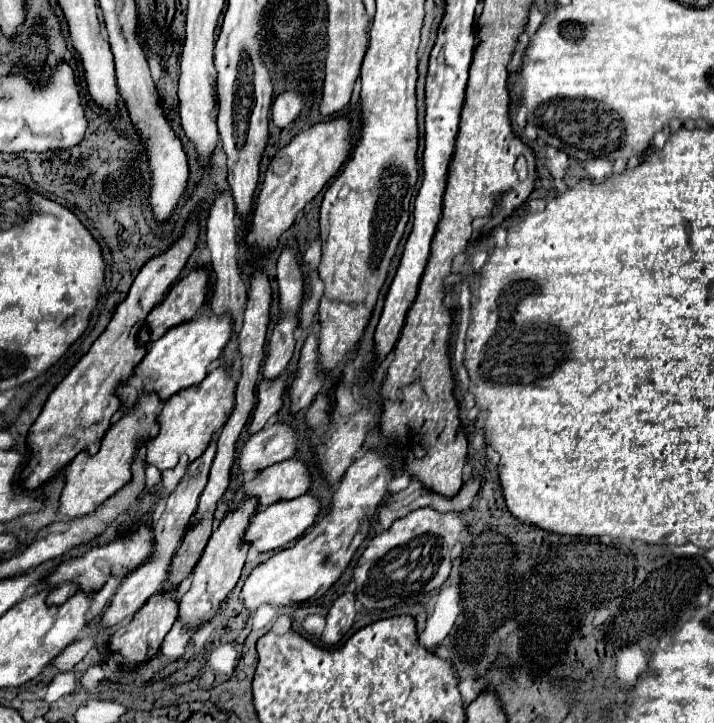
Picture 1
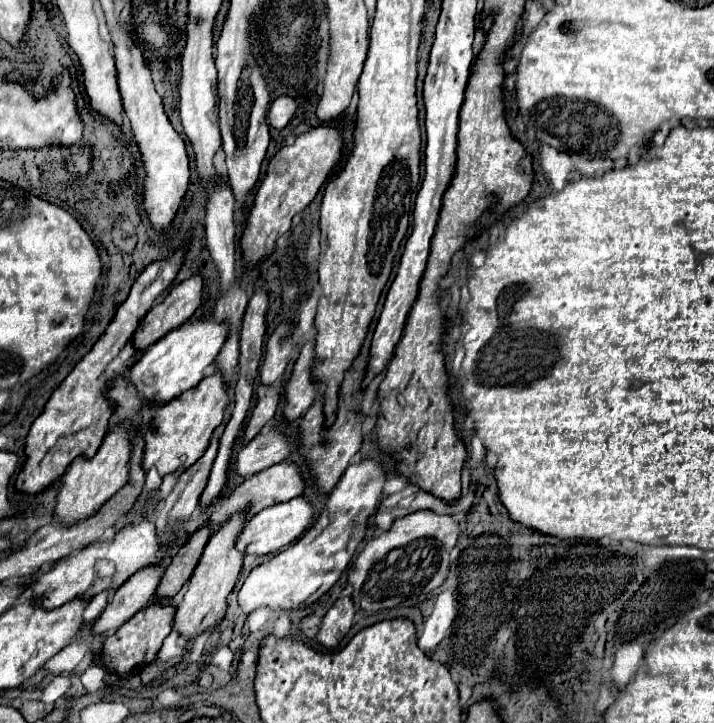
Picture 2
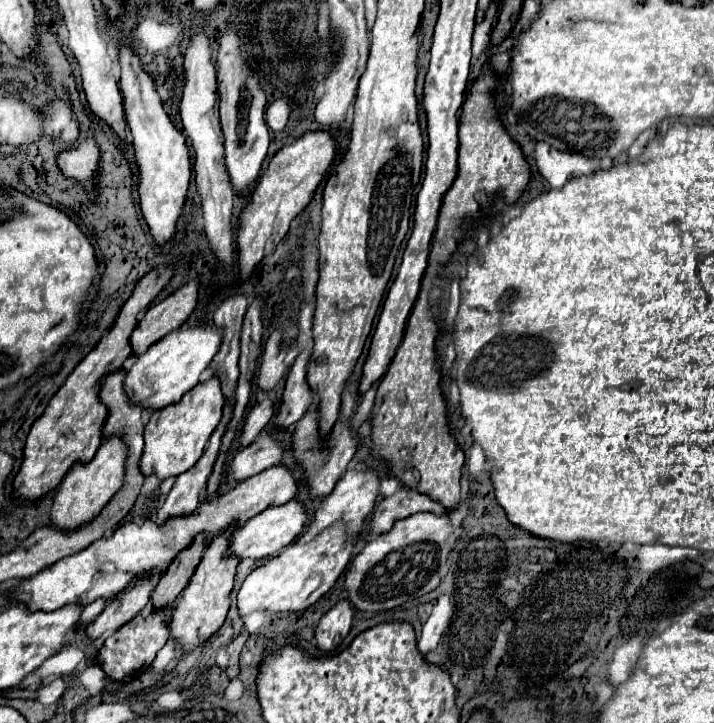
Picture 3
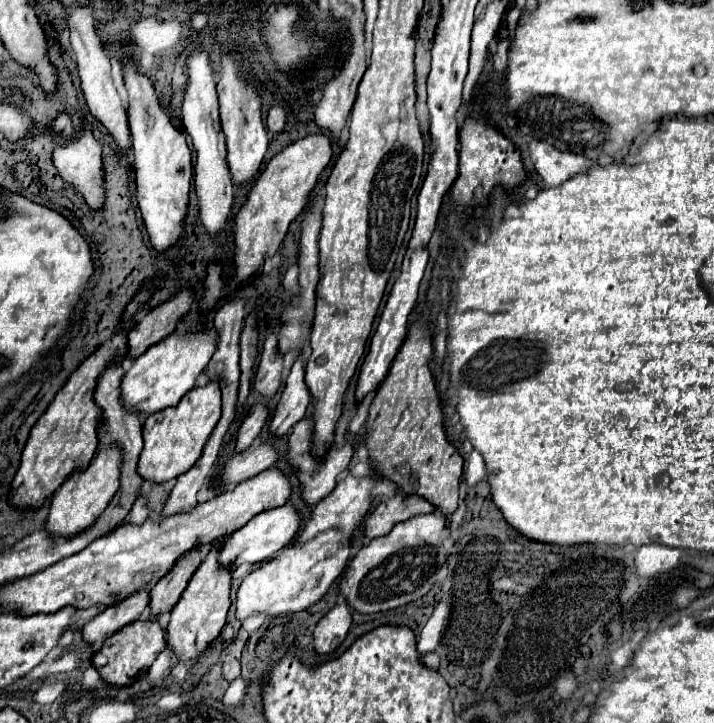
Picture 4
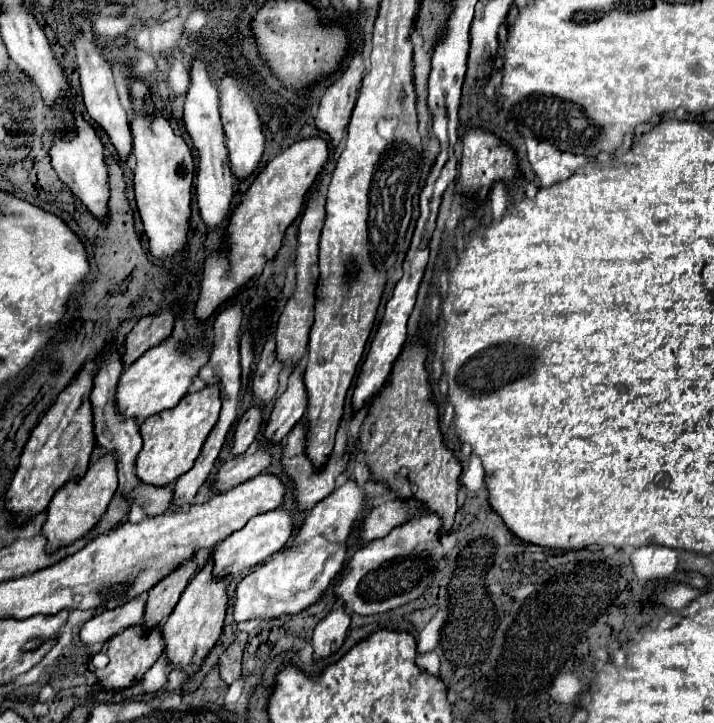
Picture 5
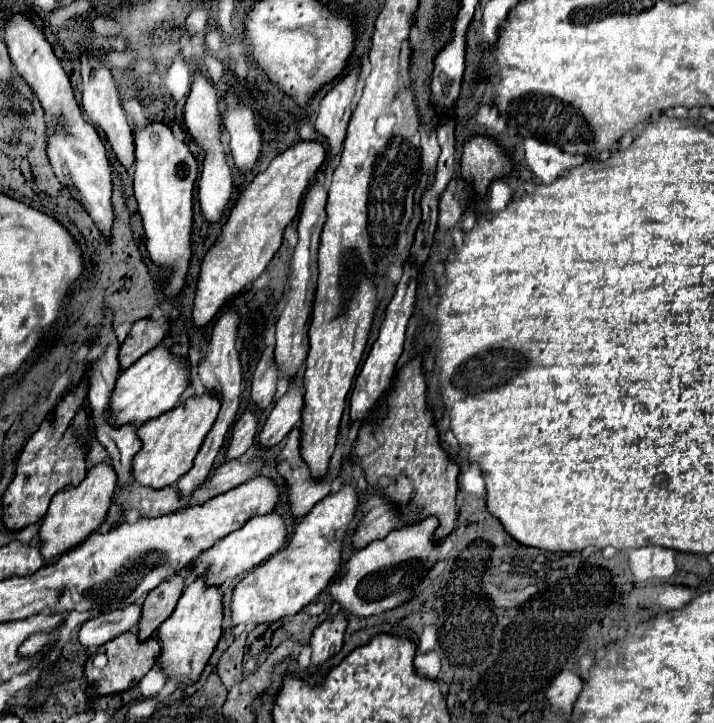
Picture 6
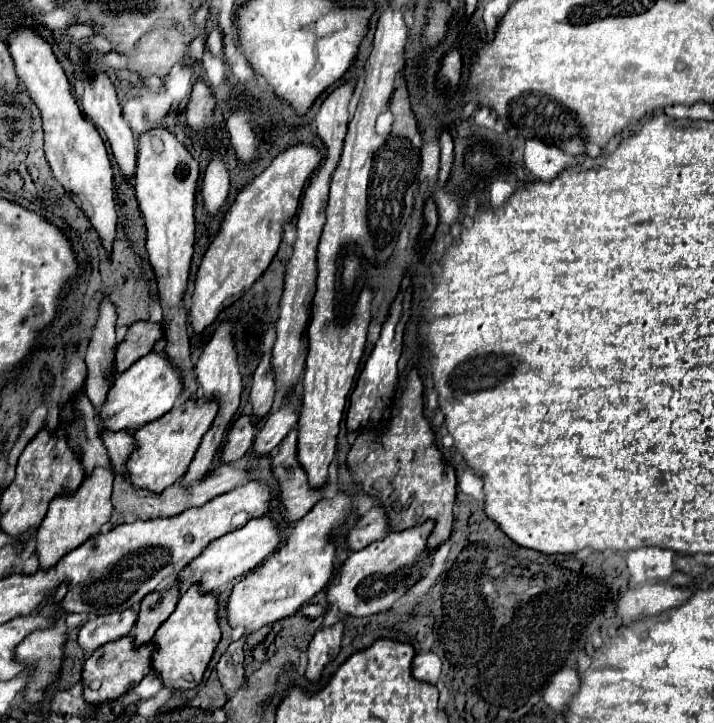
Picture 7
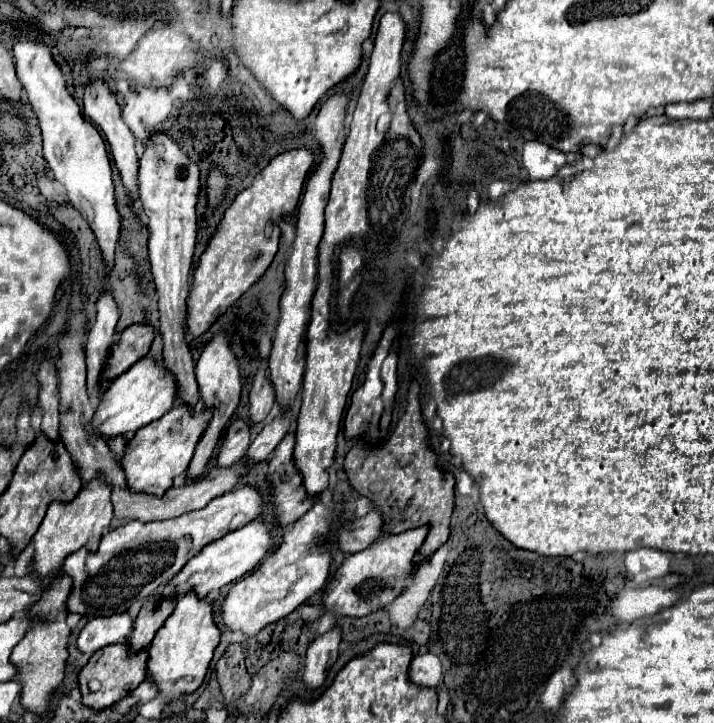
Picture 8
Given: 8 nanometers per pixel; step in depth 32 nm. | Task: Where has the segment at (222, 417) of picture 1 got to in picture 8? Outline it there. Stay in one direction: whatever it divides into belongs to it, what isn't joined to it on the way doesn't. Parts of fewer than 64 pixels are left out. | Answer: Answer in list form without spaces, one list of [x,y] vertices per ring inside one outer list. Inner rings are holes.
[[[174,406],[170,412],[166,412],[162,418],[146,424],[140,428],[126,450],[126,456],[122,458],[122,466],[126,472],[128,486],[132,492],[152,492],[154,496],[160,496],[160,492],[166,492],[168,486],[172,486],[174,478],[184,474],[194,450],[208,428],[208,422],[212,420],[212,414],[204,406],[186,406],[186,412],[178,412],[178,406]]]

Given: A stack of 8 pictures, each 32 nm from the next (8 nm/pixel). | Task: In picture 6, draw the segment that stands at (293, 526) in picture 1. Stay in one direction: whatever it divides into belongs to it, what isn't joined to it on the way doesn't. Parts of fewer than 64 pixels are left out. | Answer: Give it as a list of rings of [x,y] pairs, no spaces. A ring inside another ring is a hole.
[[[270,512],[270,514],[262,514],[262,516],[254,516],[246,522],[244,528],[228,534],[224,540],[218,540],[218,544],[214,544],[212,548],[208,548],[196,562],[194,562],[194,574],[192,576],[200,576],[206,574],[208,584],[220,586],[226,582],[226,574],[228,580],[232,580],[234,576],[262,564],[266,558],[270,558],[274,552],[278,552],[284,542],[288,538],[288,526],[286,526],[286,518],[278,512]]]

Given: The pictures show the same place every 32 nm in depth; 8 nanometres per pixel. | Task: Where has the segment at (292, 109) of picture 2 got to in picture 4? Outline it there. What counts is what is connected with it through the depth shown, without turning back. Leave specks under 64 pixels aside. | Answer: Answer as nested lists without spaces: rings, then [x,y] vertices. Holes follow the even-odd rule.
[[[274,104],[268,112],[268,120],[266,120],[266,126],[272,130],[272,132],[280,132],[286,124],[286,110],[282,104]]]

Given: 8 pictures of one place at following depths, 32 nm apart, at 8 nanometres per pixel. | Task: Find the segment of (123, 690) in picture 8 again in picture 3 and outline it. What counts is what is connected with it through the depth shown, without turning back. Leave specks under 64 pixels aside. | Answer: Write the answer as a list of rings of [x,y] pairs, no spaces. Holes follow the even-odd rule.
[[[152,608],[146,616],[142,616],[142,614],[134,616],[128,624],[124,624],[110,638],[106,638],[104,646],[100,648],[100,656],[104,658],[102,668],[104,668],[106,676],[110,676],[114,680],[130,680],[154,662],[156,652],[164,646],[164,642],[170,636],[170,624],[168,624],[166,614],[168,614],[168,610]]]

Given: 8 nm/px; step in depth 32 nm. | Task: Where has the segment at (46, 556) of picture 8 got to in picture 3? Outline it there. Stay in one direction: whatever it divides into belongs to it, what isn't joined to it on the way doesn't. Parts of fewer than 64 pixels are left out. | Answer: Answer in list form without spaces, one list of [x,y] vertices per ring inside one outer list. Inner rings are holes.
[[[112,436],[98,448],[96,456],[90,462],[76,462],[64,476],[54,496],[54,506],[50,514],[52,524],[58,528],[76,528],[84,520],[92,520],[92,516],[98,516],[100,508],[104,508],[104,504],[114,496],[114,492],[120,490],[124,484],[126,458],[128,458],[126,442],[122,440],[122,436]]]

